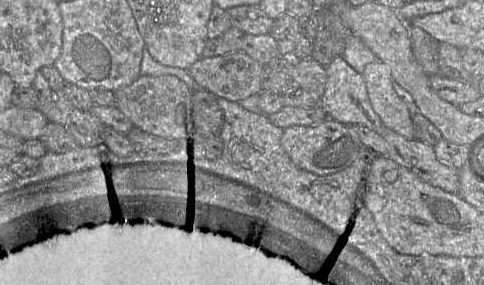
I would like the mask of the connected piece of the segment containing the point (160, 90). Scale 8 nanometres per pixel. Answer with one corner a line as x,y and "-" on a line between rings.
173,75
140,76
130,85
115,91
115,106
138,127
148,133
179,141
186,140
193,122
194,91

